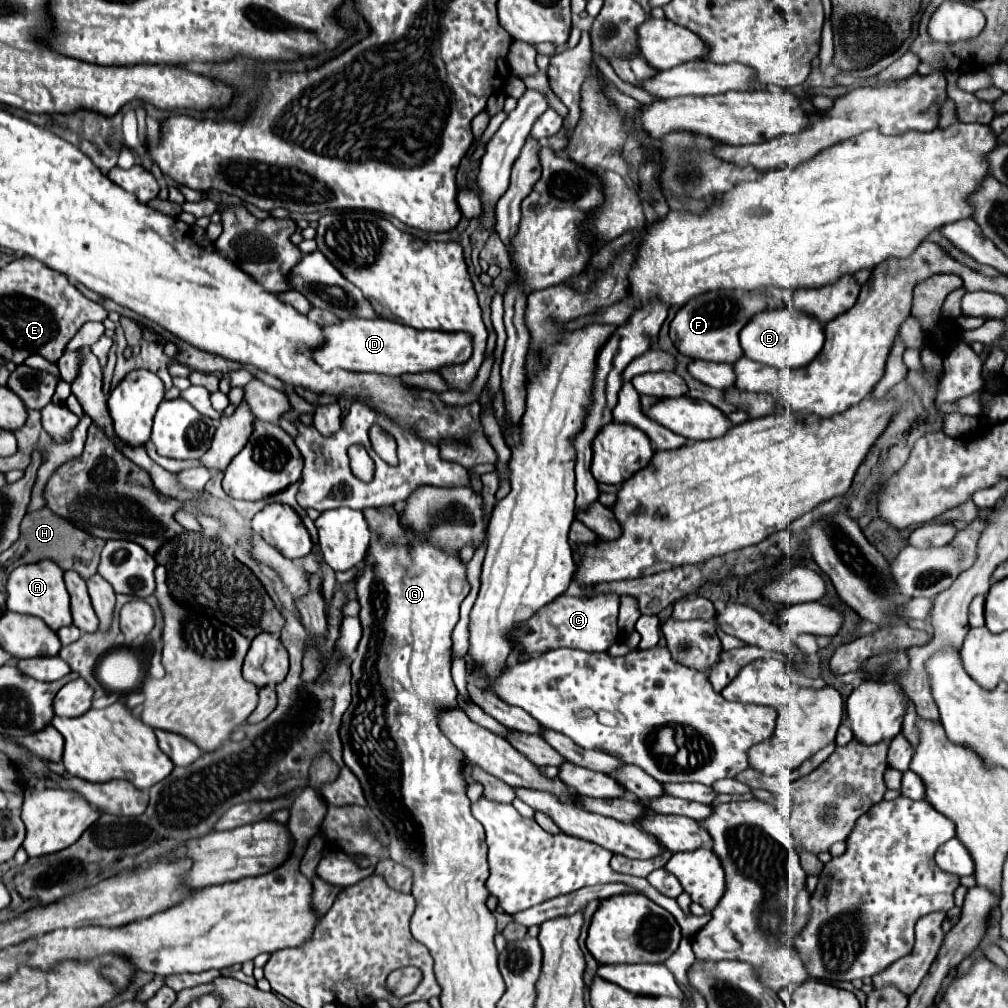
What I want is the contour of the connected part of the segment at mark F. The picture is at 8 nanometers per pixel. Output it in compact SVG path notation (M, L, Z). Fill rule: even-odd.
M768 287L768 291L764 289L756 289L756 291L742 291L742 289L718 289L718 291L708 291L704 295L698 295L694 299L690 299L672 319L670 323L670 339L674 341L674 345L678 347L678 351L682 355L688 355L692 359L704 359L704 361L718 361L718 363L734 363L742 357L742 347L738 341L738 335L742 331L742 327L752 319L752 315L760 313L760 311L770 311L770 309L778 309L784 307L786 299L784 299L784 289L778 287Z

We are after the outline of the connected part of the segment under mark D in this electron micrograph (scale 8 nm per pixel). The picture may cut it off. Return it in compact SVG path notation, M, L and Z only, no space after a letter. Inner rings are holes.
M346 319L338 325L326 327L326 343L314 351L314 361L326 371L340 367L360 373L406 375L422 371L438 371L448 365L466 363L472 355L472 335L418 331L388 319Z

